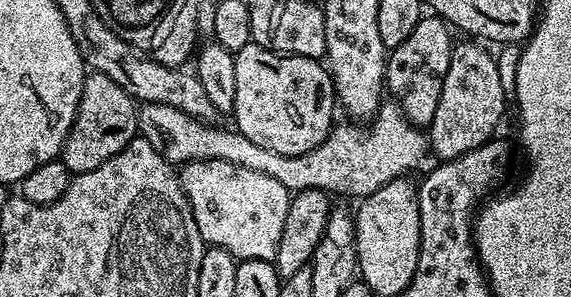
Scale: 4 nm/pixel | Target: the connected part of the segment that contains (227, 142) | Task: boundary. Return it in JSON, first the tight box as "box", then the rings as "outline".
{"box":[138,100,428,200],"outline":[[[393,100],[383,101],[382,105],[378,107],[378,113],[373,115],[371,124],[367,130],[361,130],[358,126],[341,126],[335,125],[330,131],[330,135],[321,142],[316,148],[312,148],[312,152],[304,152],[300,156],[284,156],[280,152],[272,152],[272,148],[264,148],[260,144],[256,144],[253,140],[248,140],[248,136],[244,136],[237,128],[229,128],[230,130],[221,130],[218,126],[210,126],[214,124],[207,124],[205,121],[191,117],[190,114],[180,112],[176,108],[172,108],[168,104],[156,104],[155,102],[145,103],[138,112],[138,134],[148,140],[148,144],[152,144],[152,148],[156,148],[156,152],[160,152],[160,156],[164,156],[166,161],[171,164],[185,164],[187,162],[199,162],[200,160],[228,160],[228,164],[240,164],[240,168],[252,168],[252,172],[264,172],[264,176],[272,176],[272,180],[280,180],[280,184],[284,184],[284,188],[291,192],[300,190],[325,190],[331,196],[337,194],[347,194],[350,198],[361,200],[367,198],[372,192],[376,192],[380,188],[384,188],[384,184],[388,184],[397,178],[406,178],[409,175],[409,170],[414,170],[422,161],[425,160],[426,154],[428,158],[428,138],[419,127],[413,126],[404,115],[402,109],[398,107],[398,103]]]}

